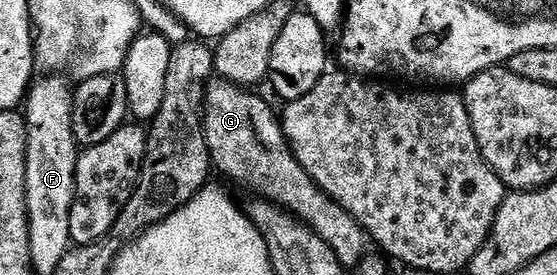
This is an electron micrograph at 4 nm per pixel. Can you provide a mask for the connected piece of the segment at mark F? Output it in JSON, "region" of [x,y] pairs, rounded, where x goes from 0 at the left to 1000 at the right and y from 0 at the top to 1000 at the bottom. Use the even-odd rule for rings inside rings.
{"region":[[[81,276],[75,298],[61,295],[41,385],[45,451],[52,462],[48,516],[52,869],[61,887],[124,880],[124,804],[127,742],[135,713],[135,596],[142,520],[131,487],[133,331],[127,313],[124,327],[122,305],[106,280],[110,276]]]}

